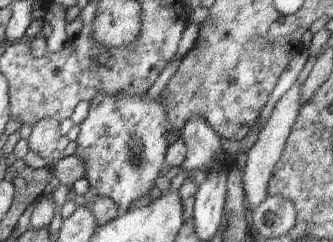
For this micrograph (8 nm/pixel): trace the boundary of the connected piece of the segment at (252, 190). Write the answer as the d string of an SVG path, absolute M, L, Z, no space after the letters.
M294 84L277 100L277 104L273 107L273 112L271 112L269 120L264 124L263 130L259 132L259 140L255 142L255 146L253 146L249 152L246 152L247 159L244 166L243 182L245 182L245 194L252 212L261 202L267 200L269 196L267 186L269 186L269 180L271 180L271 174L273 174L273 167L276 162L281 160L281 156L283 156L283 150L285 150L285 146L287 146L287 138L289 138L289 134L291 134L291 128L293 128L293 124L297 122L299 110L301 110L303 106L301 88L303 88L303 84Z

